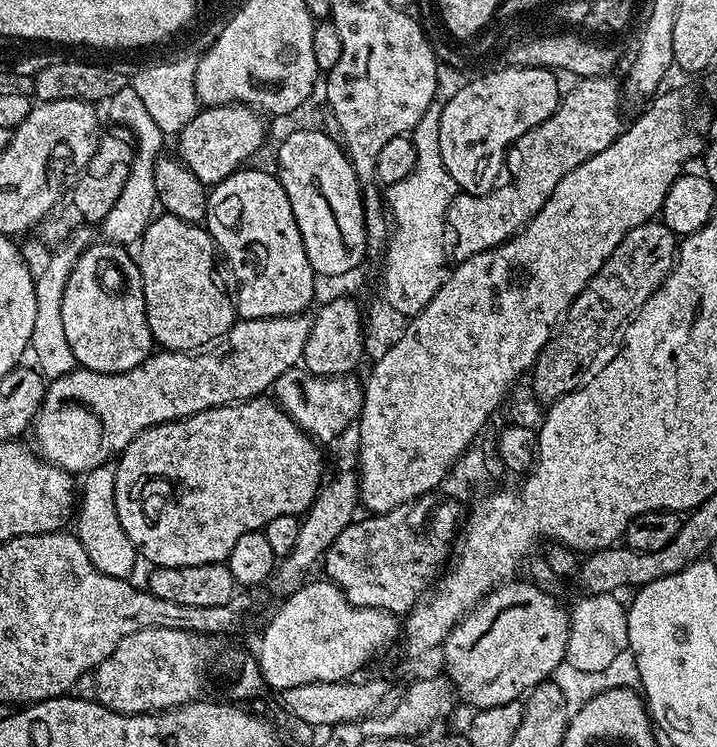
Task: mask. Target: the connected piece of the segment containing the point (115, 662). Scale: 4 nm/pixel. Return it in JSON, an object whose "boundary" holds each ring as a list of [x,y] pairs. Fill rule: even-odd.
{"boundary":[[[147,628],[118,642],[114,654],[94,669],[96,700],[123,716],[167,712],[197,699],[204,688],[204,675],[212,660],[213,641],[198,632]]]}

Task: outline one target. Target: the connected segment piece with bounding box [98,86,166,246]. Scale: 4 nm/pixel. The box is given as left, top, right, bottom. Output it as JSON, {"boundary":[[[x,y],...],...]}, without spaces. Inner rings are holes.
{"boundary":[[[130,86],[118,90],[118,94],[114,94],[114,98],[107,100],[106,108],[108,108],[109,118],[116,123],[113,125],[130,133],[131,139],[134,141],[134,151],[128,177],[122,186],[122,194],[118,194],[118,202],[114,202],[114,206],[110,206],[110,214],[106,214],[106,218],[100,221],[98,228],[99,231],[104,231],[103,239],[107,243],[132,246],[144,237],[149,222],[158,212],[156,187],[154,186],[154,166],[165,151],[166,133],[158,130],[154,118],[150,118],[146,106],[138,98],[138,90],[134,90]]]}

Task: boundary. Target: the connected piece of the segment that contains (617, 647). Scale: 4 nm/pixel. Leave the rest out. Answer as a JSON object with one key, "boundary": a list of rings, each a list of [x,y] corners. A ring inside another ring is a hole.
{"boundary":[[[598,592],[581,595],[576,605],[571,605],[568,618],[567,667],[576,672],[604,672],[628,647],[628,613],[620,605],[619,595]]]}

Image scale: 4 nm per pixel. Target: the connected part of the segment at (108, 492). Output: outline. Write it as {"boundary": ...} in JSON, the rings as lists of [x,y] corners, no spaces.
{"boundary":[[[109,462],[83,473],[82,480],[88,487],[88,513],[81,518],[78,529],[82,546],[90,562],[94,562],[94,566],[102,570],[102,574],[127,578],[134,567],[138,553],[130,538],[126,538],[126,530],[122,530],[122,522],[118,522],[118,506],[114,502],[115,463]]]}

